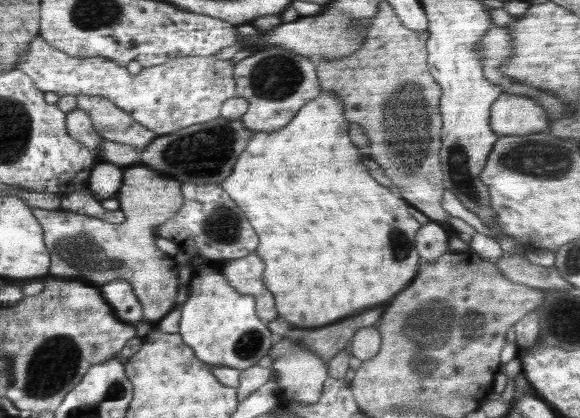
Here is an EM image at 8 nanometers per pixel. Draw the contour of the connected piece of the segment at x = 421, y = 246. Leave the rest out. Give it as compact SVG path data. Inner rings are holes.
M432 220L427 225L422 225L415 237L416 247L422 263L436 261L438 256L450 251L446 231Z

